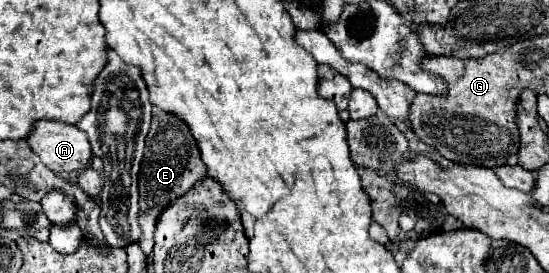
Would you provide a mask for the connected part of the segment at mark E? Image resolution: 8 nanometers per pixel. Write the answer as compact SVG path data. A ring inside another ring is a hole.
M154 106L154 118L152 118L150 132L146 136L146 150L144 150L142 170L140 170L140 228L142 228L142 236L138 238L138 244L142 246L146 256L154 248L154 228L158 224L158 216L162 214L162 208L168 208L168 204L172 200L184 196L188 190L194 188L196 182L200 182L204 178L206 178L206 166L200 158L194 138L190 136L190 128L180 118Z

